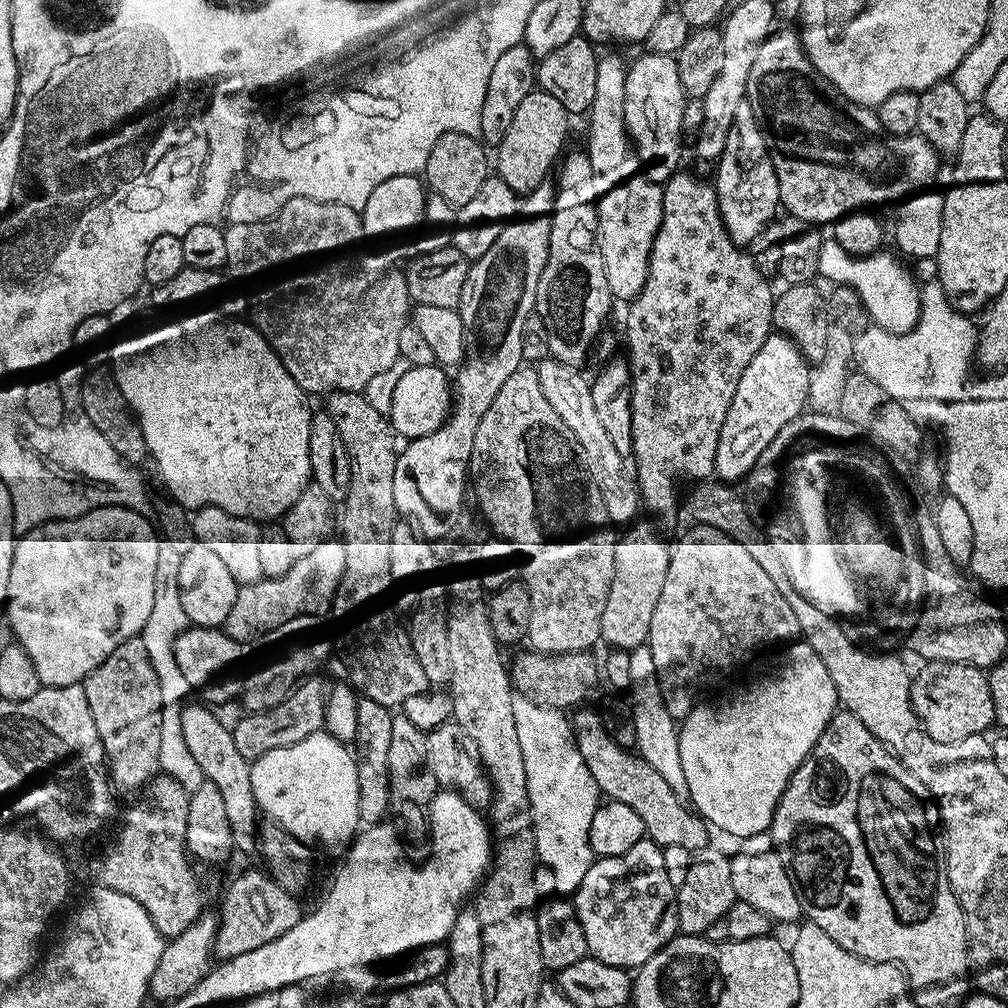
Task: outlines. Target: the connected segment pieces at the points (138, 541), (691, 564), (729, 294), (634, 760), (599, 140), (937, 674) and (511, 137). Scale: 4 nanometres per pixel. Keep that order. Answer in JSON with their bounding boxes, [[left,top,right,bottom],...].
[[6,508,161,688],[646,526,800,721],[624,170,774,520],[570,706,709,854],[586,55,642,184],[910,660,994,744],[494,90,569,194]]

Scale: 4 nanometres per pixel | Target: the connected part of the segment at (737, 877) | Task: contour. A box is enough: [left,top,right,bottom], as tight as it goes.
[730,832,802,922]

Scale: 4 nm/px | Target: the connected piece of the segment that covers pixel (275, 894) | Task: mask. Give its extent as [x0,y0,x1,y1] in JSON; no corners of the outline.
[214,868,302,961]

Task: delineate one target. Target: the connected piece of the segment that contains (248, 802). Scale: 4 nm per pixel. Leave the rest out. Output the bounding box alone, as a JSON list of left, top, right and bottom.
[180,703,262,853]

